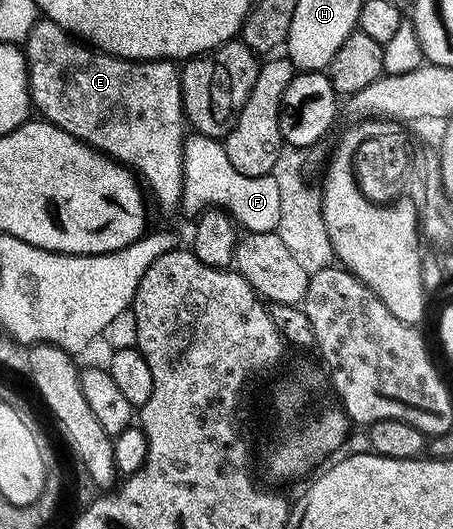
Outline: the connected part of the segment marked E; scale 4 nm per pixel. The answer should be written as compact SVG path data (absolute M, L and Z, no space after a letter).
M47 19L36 22L22 48L28 60L28 89L32 93L35 112L91 149L127 165L142 182L151 200L153 197L164 209L176 209L183 195L183 149L186 138L181 70L171 60L130 61L126 57L116 57L89 47L67 29Z

